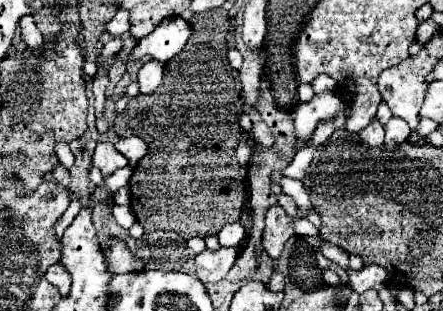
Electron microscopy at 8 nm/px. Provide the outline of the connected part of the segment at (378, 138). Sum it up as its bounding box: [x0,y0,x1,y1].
[360,121,384,147]

